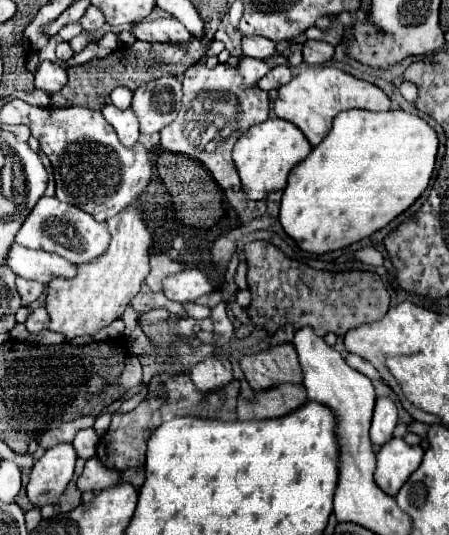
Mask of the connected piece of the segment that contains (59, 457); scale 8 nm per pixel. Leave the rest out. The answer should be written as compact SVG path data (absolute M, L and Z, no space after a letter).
M57 444L47 448L31 470L27 496L35 506L55 504L69 484L77 462L73 444Z

